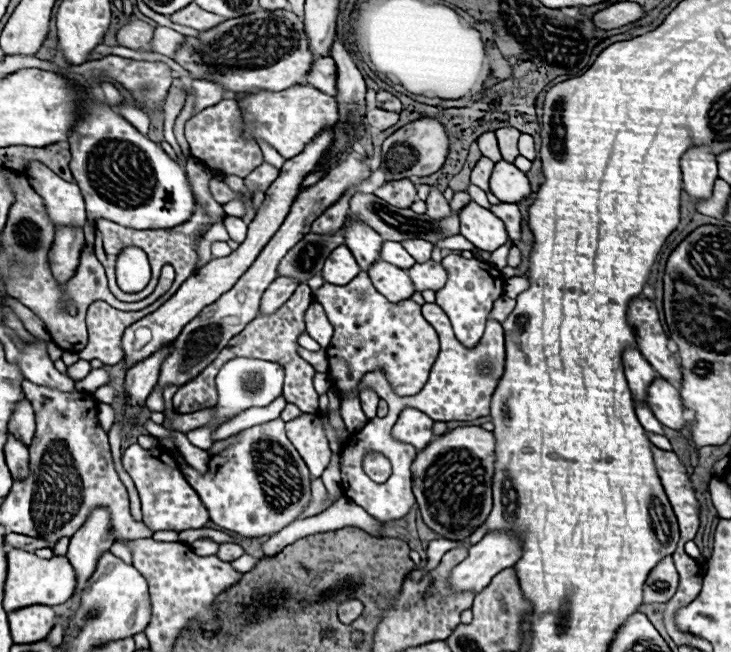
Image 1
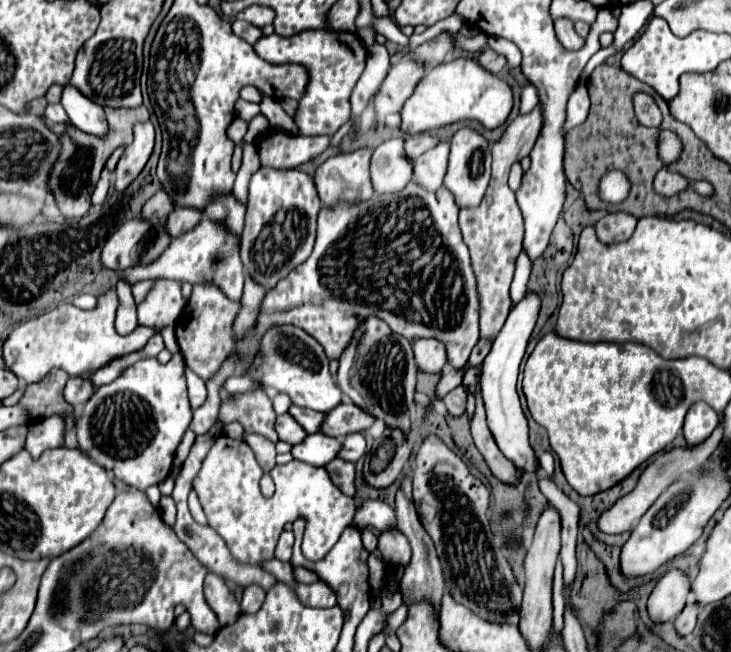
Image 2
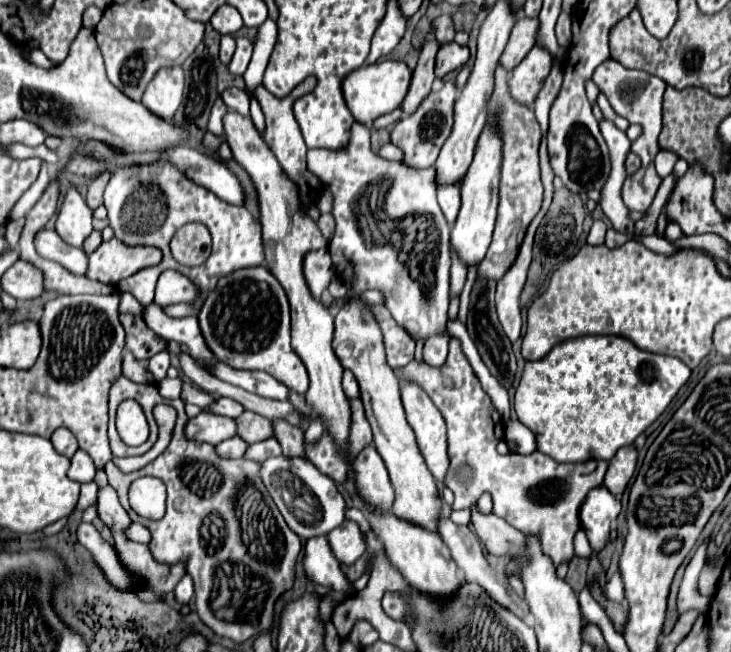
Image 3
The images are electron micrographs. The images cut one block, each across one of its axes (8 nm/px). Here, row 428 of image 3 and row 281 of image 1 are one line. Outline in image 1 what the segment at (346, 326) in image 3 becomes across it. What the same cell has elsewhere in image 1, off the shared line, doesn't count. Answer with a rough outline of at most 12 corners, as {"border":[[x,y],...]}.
{"border":[[388,262],[368,270],[372,284],[390,302],[416,290],[406,270]]}

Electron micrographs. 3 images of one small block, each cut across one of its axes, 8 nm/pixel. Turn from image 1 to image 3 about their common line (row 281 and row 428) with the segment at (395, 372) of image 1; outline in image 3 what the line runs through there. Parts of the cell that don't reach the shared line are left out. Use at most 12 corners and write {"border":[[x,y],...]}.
{"border":[[352,400],[350,444],[354,456],[372,442],[360,400]]}

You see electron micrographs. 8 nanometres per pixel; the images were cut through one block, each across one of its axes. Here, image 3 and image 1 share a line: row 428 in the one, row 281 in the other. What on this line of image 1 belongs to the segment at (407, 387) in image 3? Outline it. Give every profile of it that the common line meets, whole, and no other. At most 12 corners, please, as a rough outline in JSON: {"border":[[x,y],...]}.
{"border":[[416,262],[408,270],[416,292],[446,284],[442,264]]}

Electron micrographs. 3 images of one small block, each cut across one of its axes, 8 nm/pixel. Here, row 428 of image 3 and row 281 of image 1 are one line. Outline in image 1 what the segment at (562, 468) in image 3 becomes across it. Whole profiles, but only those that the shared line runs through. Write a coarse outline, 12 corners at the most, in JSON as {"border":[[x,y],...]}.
{"border":[[458,254],[442,260],[448,282],[436,304],[472,348],[490,302],[504,292],[492,264]]}

